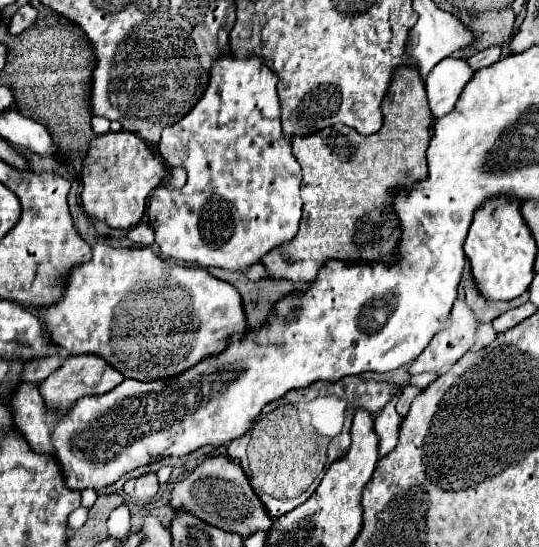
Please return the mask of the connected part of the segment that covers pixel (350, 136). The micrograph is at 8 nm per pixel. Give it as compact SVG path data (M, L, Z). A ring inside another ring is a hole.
M400 66L394 70L394 78L390 80L388 92L382 100L382 116L384 124L378 132L364 136L348 126L330 126L328 130L320 130L310 136L294 136L292 152L302 166L302 198L304 198L304 214L300 220L298 234L262 258L262 264L270 278L286 278L294 282L312 282L316 278L318 268L330 260L364 260L364 262L392 262L396 242L400 236L398 222L394 222L394 214L390 210L390 196L402 188L408 188L416 180L426 178L426 150L430 140L430 110L426 106L424 82L418 74L412 72L412 66Z

